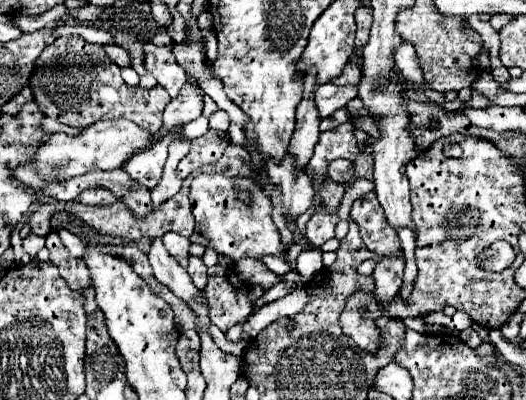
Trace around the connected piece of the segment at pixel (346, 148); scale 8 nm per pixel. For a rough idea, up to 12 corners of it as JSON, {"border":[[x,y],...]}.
{"border":[[353,123],[319,135],[307,171],[327,179],[333,159],[355,161]]}

